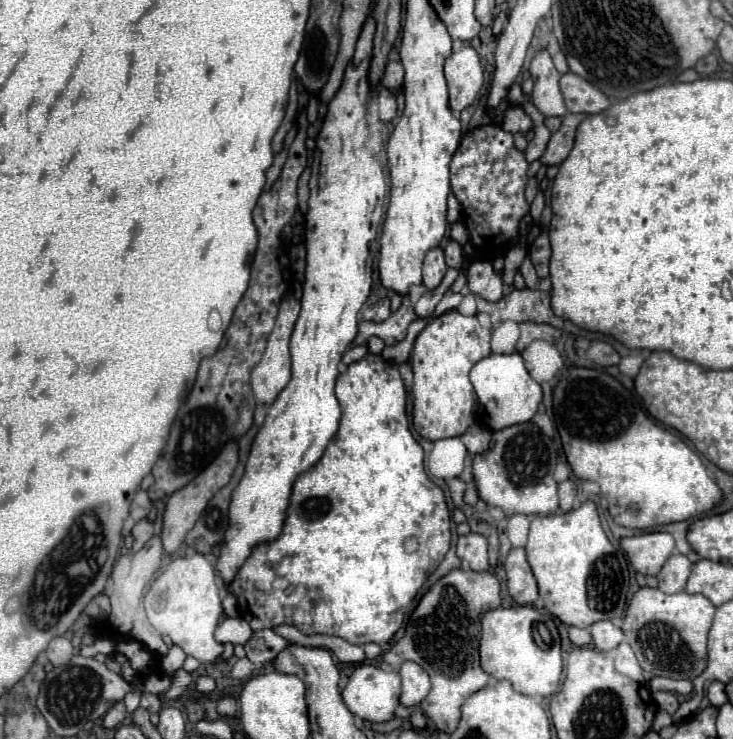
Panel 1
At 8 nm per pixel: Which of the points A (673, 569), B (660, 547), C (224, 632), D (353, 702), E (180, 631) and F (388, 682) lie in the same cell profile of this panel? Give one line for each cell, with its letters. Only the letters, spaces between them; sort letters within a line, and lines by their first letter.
A
B
C
D F
E

